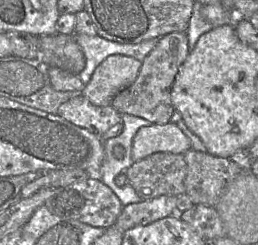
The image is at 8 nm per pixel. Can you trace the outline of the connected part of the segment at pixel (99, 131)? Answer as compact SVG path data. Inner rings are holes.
M75 94L61 104L56 115L88 130L102 144L106 140L118 136L123 129L121 115L111 105L93 105L82 94Z

